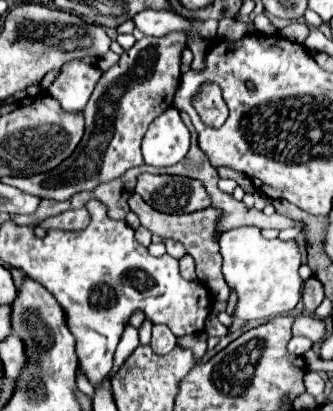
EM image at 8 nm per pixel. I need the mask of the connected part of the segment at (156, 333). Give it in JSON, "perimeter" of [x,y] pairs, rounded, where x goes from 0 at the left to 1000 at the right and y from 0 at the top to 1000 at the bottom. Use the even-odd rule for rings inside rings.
{"perimeter":[[[468,788],[456,798],[456,832],[450,832],[450,842],[468,852],[468,861],[498,861],[505,852],[517,852],[529,842],[529,818],[511,808],[505,793]]]}

